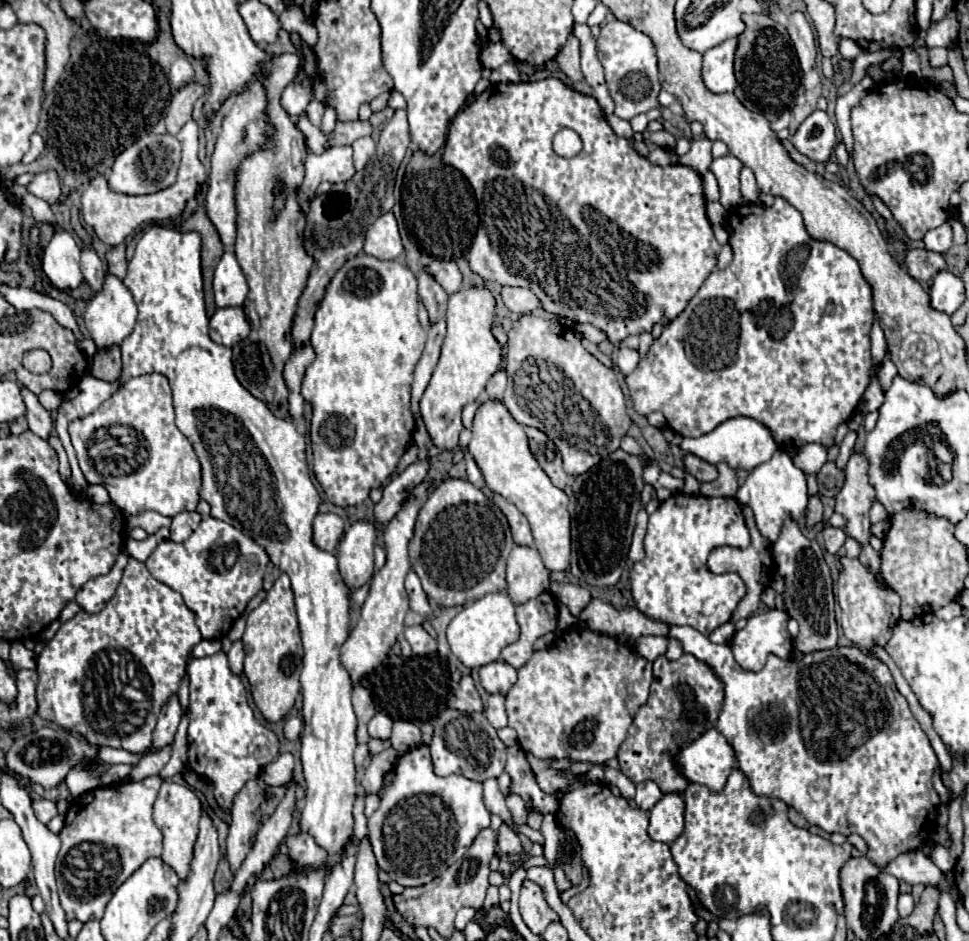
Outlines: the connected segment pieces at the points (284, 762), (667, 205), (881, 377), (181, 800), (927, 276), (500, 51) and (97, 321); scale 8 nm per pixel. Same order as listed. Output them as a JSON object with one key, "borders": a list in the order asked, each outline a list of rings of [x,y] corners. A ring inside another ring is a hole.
{"borders":[[[[280,753],[272,763],[268,763],[262,769],[260,779],[266,785],[280,787],[280,785],[286,785],[292,779],[292,769],[294,769],[294,757],[292,757],[292,753]]],[[[550,77],[544,81],[530,81],[530,83],[498,83],[498,85],[492,85],[490,89],[486,89],[466,109],[458,111],[458,115],[450,121],[442,159],[444,159],[444,163],[452,165],[468,179],[468,183],[474,189],[480,209],[484,209],[484,211],[478,211],[482,223],[480,223],[480,229],[478,229],[476,239],[468,253],[470,269],[474,273],[478,273],[484,281],[492,281],[492,283],[500,283],[500,285],[530,287],[532,293],[540,299],[542,307],[548,313],[552,313],[556,317],[572,319],[576,323],[592,323],[602,333],[606,333],[606,337],[614,345],[622,343],[628,335],[640,335],[644,331],[650,333],[652,327],[660,321],[670,323],[672,319],[676,319],[684,311],[688,301],[698,293],[700,285],[706,281],[706,277],[712,273],[712,269],[716,267],[716,257],[720,253],[720,245],[718,245],[712,225],[706,217],[706,199],[704,199],[702,177],[696,171],[692,171],[692,167],[684,167],[678,163],[666,165],[666,167],[652,167],[646,157],[638,155],[632,149],[628,139],[618,137],[610,129],[610,125],[606,123],[604,113],[600,111],[600,105],[596,103],[594,97],[576,93],[574,89],[566,87],[560,79]],[[564,127],[570,127],[572,131],[576,131],[584,143],[578,157],[564,159],[564,157],[558,157],[552,149],[554,135]]],[[[886,353],[884,363],[882,363],[880,371],[878,371],[878,381],[880,381],[882,391],[886,391],[886,389],[892,385],[892,379],[894,379],[894,377],[896,377],[896,365],[890,361],[890,355]]],[[[166,781],[162,783],[154,803],[154,823],[158,825],[164,837],[162,861],[170,865],[178,873],[180,879],[188,875],[188,859],[192,859],[192,847],[196,843],[200,817],[202,817],[202,803],[190,787],[184,787],[178,783],[166,783]]],[[[910,249],[906,255],[906,267],[914,279],[930,281],[938,271],[944,269],[944,257],[928,249]]],[[[488,43],[482,49],[480,59],[482,59],[486,69],[498,69],[502,65],[502,61],[510,61],[512,55],[510,55],[510,51],[502,43]]],[[[106,275],[102,291],[92,297],[92,301],[86,307],[86,315],[84,315],[84,323],[90,333],[90,339],[96,343],[96,351],[104,351],[114,345],[122,345],[124,337],[128,337],[134,329],[136,313],[138,313],[136,303],[134,303],[130,291],[124,287],[124,283],[114,275]]]]}

